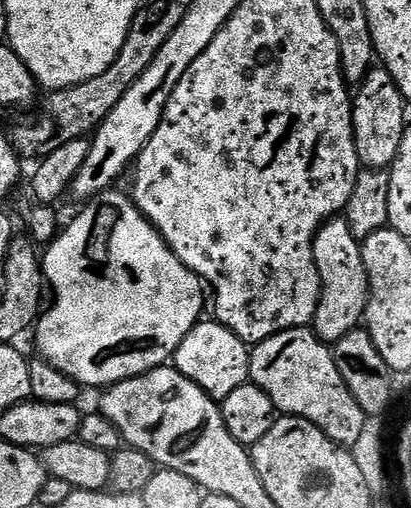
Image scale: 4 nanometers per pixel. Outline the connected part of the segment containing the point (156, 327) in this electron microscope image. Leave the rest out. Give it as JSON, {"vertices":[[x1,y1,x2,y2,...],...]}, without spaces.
{"vertices":[[110,189,98,195,97,198,88,200,85,207,69,223,69,228,62,230,52,243,48,244,43,255,43,266,45,269,45,282,51,292,51,302,44,308,43,314,35,324,37,331,37,351,44,362,51,364,59,373,74,379,82,388,98,387,104,389,112,387,114,383,121,383,124,379,133,379,148,371,154,371,157,367,166,366,172,360,173,354,179,349,183,337,191,333,196,323,202,322,201,310,206,310,207,295,203,290,202,280,175,257,172,249,166,245,165,238,153,228,153,224,146,219,145,215,132,201,128,194,125,195,118,189]]}

